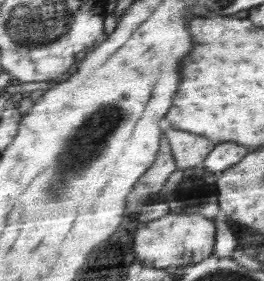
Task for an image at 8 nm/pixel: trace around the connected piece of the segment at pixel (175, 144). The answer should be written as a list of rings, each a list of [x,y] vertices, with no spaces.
[[[169,129],[167,137],[170,140],[179,169],[188,169],[204,165],[208,156],[216,149],[216,141],[180,129]]]

